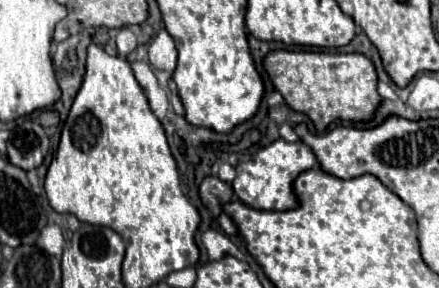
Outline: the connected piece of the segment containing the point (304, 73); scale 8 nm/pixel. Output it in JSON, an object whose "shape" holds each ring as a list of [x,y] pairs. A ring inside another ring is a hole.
{"shape":[[[278,49],[264,57],[264,71],[284,97],[290,109],[312,119],[322,133],[334,119],[368,121],[380,105],[376,91],[376,69],[372,61],[360,53],[314,53],[314,51],[286,51]]]}

